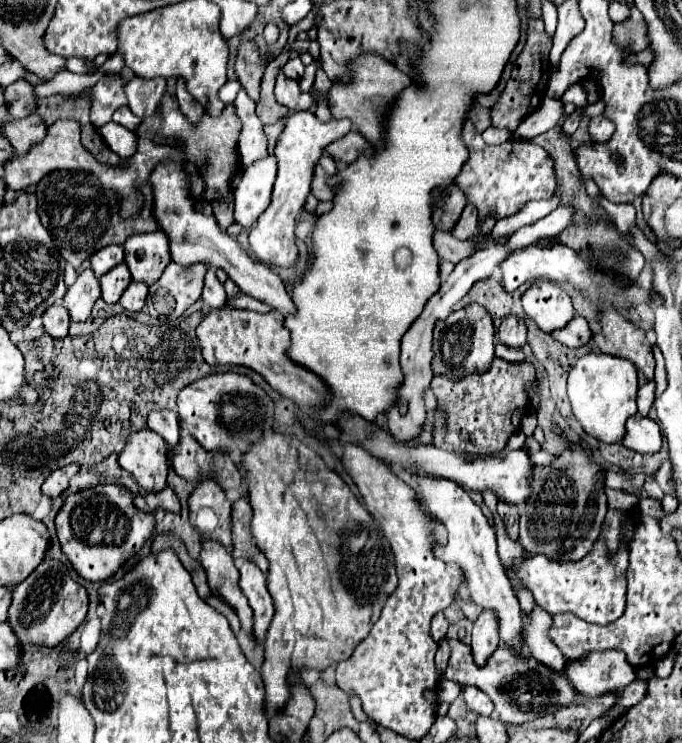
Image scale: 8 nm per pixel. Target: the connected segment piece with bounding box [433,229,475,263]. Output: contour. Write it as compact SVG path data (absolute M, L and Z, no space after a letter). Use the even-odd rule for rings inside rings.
M439 229L433 233L433 245L435 245L435 251L439 253L439 257L447 259L451 263L457 263L457 261L469 257L469 253L473 253L473 249L475 249L471 241L459 241Z

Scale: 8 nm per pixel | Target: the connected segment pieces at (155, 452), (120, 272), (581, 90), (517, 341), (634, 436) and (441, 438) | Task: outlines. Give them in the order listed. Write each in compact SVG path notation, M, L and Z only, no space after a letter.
M149 429L137 431L127 439L125 449L119 453L119 465L123 469L127 469L133 475L133 479L137 479L137 483L141 485L141 489L145 493L157 493L157 491L167 487L167 473L169 473L167 447L165 447L163 437L149 431Z
M121 263L121 265L113 267L109 273L105 273L101 277L101 291L103 291L105 303L117 303L129 283L131 283L131 273L125 263Z
M581 81L569 85L569 89L563 93L563 103L569 103L569 101L573 101L577 107L587 105L587 91L585 91L585 85Z
M507 315L503 317L499 329L497 329L497 341L501 341L505 347L521 349L527 339L527 327L523 317L519 315Z
M643 415L629 417L623 445L637 453L643 453L643 455L659 453L659 449L663 445L663 435L661 435L659 423L655 419L643 417Z
M495 357L489 371L473 373L461 381L433 377L431 389L437 397L433 445L449 453L493 453L505 449L509 437L521 429L521 419L529 409L527 387L535 383L535 367L529 361L509 363Z

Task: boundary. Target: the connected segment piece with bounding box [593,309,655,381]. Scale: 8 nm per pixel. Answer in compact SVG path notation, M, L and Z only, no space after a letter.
M607 309L599 317L601 329L595 333L593 341L601 353L615 353L629 359L645 377L653 381L653 349L645 337L645 331L627 321L615 309Z

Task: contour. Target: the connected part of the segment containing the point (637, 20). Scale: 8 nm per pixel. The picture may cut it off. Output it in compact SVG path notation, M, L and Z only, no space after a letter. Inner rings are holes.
M630 9L629 19L615 23L613 27L613 41L621 48L628 48L633 52L645 50L649 45L647 27L638 9Z

